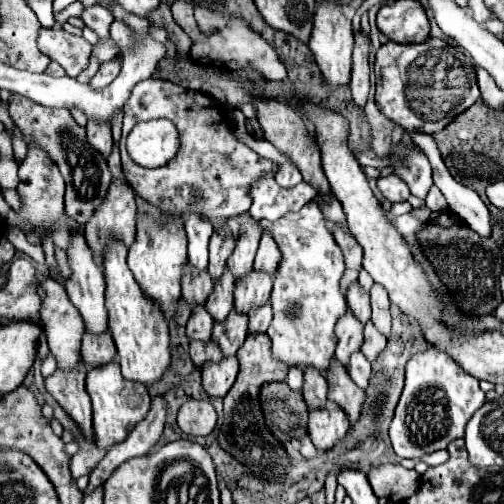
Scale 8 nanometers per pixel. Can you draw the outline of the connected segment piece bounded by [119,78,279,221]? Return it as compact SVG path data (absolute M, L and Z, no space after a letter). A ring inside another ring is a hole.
M149 78L140 81L135 87L123 111L123 137L119 143L123 173L131 189L141 199L161 209L163 213L181 215L181 217L189 213L199 213L209 221L237 217L241 213L247 213L253 203L249 195L251 185L265 175L275 177L279 171L279 165L275 161L263 159L249 145L237 139L237 135L231 129L233 127L231 115L225 109L225 105L217 103L213 97L209 97L203 91L189 91L169 81ZM151 119L173 121L175 127L179 129L179 139L181 139L177 157L159 169L139 167L129 157L125 147L131 129L139 121L151 121Z

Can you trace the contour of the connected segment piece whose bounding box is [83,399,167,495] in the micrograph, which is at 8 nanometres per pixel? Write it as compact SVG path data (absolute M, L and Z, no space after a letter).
M163 399L153 401L151 411L147 413L147 419L143 419L143 423L139 423L131 431L131 435L119 447L113 447L103 457L103 461L91 471L89 485L83 491L85 495L91 495L97 487L101 487L113 475L113 471L117 467L121 467L121 463L125 463L127 459L133 459L133 457L143 457L153 449L153 445L159 441L159 437L163 433L165 407L167 407L167 403Z

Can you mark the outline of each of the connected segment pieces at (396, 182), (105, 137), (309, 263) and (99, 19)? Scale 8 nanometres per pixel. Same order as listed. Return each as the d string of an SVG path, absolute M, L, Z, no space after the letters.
M387 175L387 177L377 179L377 187L379 187L381 195L383 195L385 199L389 199L391 203L407 201L407 197L411 195L411 193L409 193L409 187L407 187L397 175Z
M87 123L87 141L105 159L111 155L111 149L113 149L111 127L99 127L99 123Z
M315 201L307 203L297 213L287 213L277 221L259 221L261 231L269 233L281 249L281 265L275 273L271 291L273 321L267 335L273 341L273 355L289 369L313 367L327 375L329 363L335 355L337 335L335 325L347 311L345 295L339 289L343 277L343 253L329 233L323 213Z
M95 5L91 9L85 9L83 15L81 15L81 19L85 21L85 25L89 29L93 29L97 33L99 41L109 39L109 27L113 23L113 15L107 9L103 9L101 5Z

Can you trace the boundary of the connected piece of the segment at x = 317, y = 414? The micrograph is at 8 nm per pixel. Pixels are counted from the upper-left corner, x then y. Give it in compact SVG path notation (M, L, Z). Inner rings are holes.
M331 405L327 411L311 411L309 413L309 437L319 451L333 449L339 441L349 433L349 419L339 411L339 407Z

